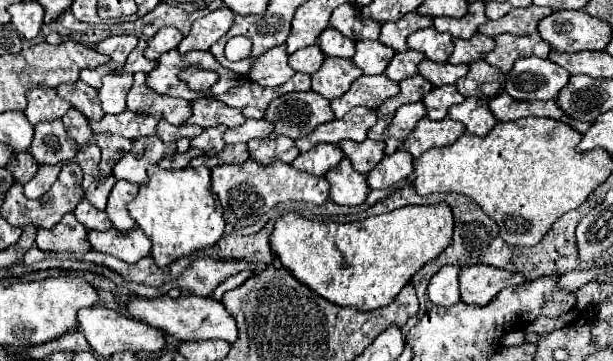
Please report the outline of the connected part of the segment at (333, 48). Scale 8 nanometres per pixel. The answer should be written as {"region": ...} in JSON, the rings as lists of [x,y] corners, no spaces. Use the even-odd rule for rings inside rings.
{"region":[[[326,27],[322,35],[326,37],[318,37],[318,45],[322,47],[326,57],[352,57],[354,55],[354,41],[344,37],[338,29]],[[324,39],[326,39],[326,49],[324,49]]]}

